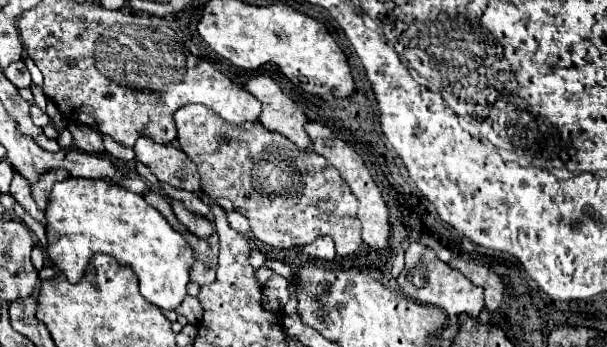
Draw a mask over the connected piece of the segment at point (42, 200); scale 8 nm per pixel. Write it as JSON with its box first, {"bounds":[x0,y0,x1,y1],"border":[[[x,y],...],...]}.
{"bounds":[32,169,70,209],"border":[[[56,169],[56,171],[48,171],[46,175],[42,175],[40,177],[40,181],[36,183],[36,185],[32,185],[32,197],[34,197],[34,201],[36,201],[36,205],[38,205],[38,209],[46,209],[46,205],[48,205],[48,193],[52,191],[52,185],[56,183],[56,181],[64,181],[64,179],[68,179],[70,175],[66,173],[66,171],[62,171],[62,169]]]}

